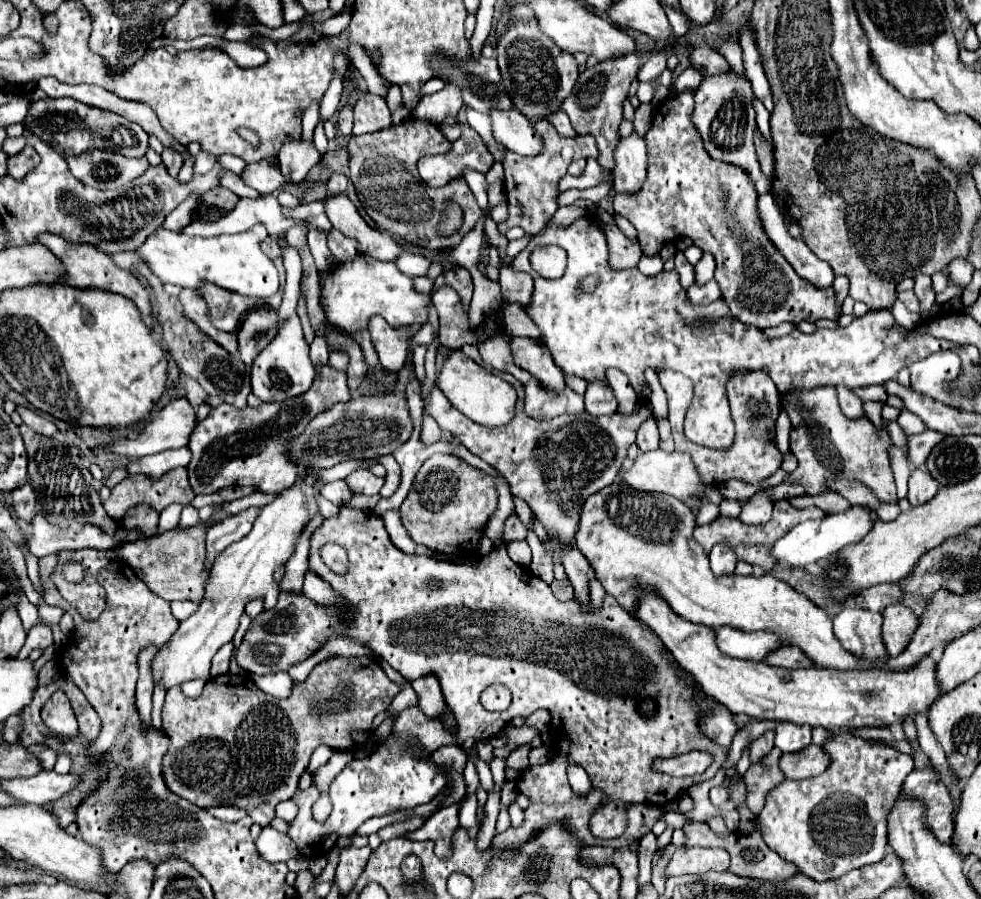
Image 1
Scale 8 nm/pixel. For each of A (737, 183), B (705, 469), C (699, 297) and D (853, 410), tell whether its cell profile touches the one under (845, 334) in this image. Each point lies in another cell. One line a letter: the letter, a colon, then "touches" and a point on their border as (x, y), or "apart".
A: touches (738, 319)
B: touches (729, 407)
C: touches (699, 304)
D: touches (846, 386)

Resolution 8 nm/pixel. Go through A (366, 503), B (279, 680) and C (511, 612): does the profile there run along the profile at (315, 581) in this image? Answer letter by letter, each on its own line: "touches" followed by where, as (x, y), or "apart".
A: apart
B: apart
C: touches (326, 582)

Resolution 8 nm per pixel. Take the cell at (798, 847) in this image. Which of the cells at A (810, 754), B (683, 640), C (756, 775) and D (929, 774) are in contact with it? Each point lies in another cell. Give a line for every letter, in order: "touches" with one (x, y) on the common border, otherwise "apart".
A: touches (817, 774)
B: touches (840, 729)
C: touches (767, 796)
D: touches (904, 780)

